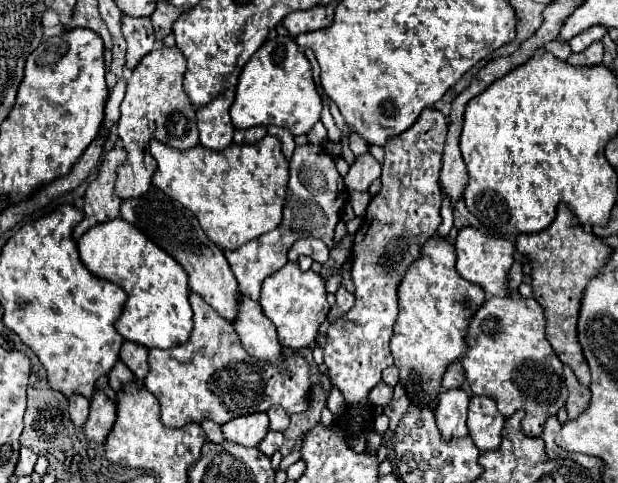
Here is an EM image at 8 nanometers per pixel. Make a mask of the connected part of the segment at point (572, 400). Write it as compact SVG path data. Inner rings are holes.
M569 366L563 368L563 374L565 374L565 386L569 390L565 408L569 412L569 418L577 418L589 406L591 392L589 392L587 386L581 386L581 382L575 378L575 374L573 374L573 370Z

